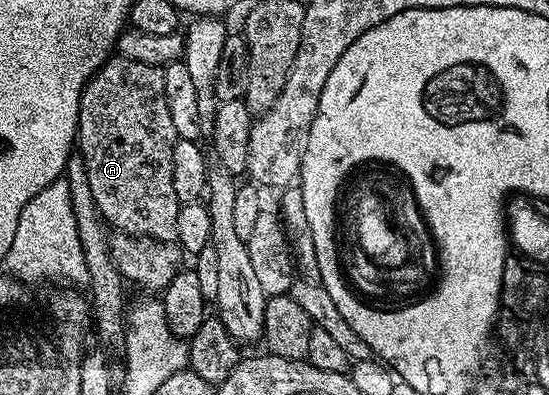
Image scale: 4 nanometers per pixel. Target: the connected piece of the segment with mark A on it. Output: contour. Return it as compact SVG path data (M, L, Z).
M115 55L92 75L83 88L79 104L77 153L83 158L85 171L89 171L89 188L93 190L93 199L97 199L99 216L112 230L128 237L175 241L181 204L173 191L171 171L176 140L173 118L165 104L165 79L160 66L137 63L128 57Z

